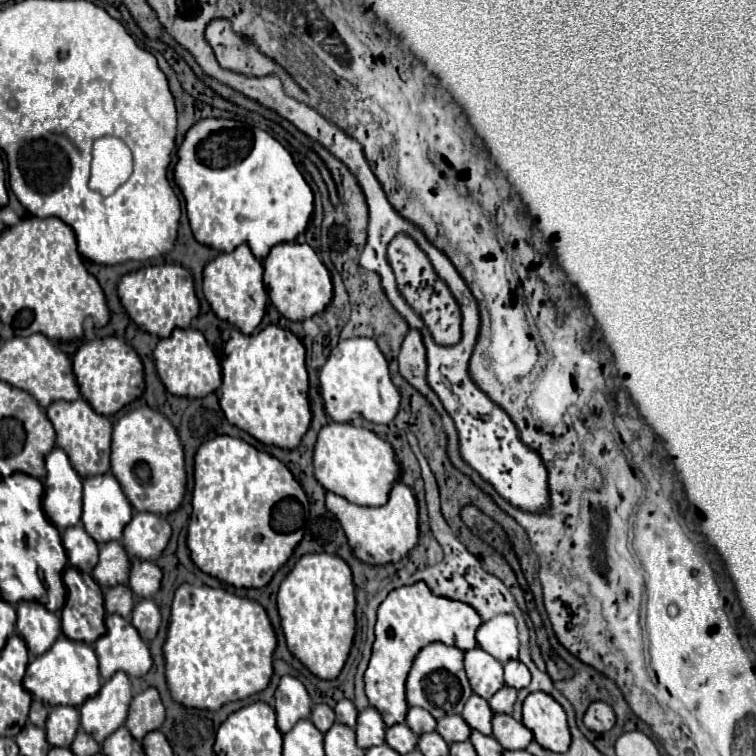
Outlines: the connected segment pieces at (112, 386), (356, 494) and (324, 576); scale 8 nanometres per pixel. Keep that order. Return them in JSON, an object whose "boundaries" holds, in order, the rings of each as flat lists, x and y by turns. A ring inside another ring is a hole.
{"boundaries":[[[114,336,84,342,72,358,72,370,82,398,104,416,118,412,144,392,144,368,136,350]],[[330,422,318,432,314,448,314,476,328,492,344,496,348,502,360,506,380,506,388,500,388,488,396,484,400,466,392,446,374,432,354,424]],[[306,554,278,590,278,614,288,650,318,678,336,678,348,658,356,626,354,582,348,564,332,554]]]}

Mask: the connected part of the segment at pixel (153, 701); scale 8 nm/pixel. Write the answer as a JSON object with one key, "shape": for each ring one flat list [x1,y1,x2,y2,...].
{"shape":[[148,688,134,696,132,714,128,710,126,728,136,740,142,740,148,732,158,730,164,722,164,706,156,688]]}

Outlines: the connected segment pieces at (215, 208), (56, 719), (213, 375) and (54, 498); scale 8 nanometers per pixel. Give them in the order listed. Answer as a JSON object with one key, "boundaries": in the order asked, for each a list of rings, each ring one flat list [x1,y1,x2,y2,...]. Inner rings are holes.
{"boundaries":[[[204,118,198,120,186,134,178,148,178,162,174,166,174,182,186,200,186,212,194,238,200,244,220,252,232,252,240,244,248,244,252,254,262,260,270,248,280,242,294,242,310,222,314,210,314,196,290,152,268,132,248,128,236,120]],[[54,706,46,720,46,738,52,746,70,748,80,726,78,708,74,706]],[[176,328,168,338,162,338,156,344,154,360,156,360,156,370,158,370,162,384,174,396,186,396,186,398,208,396,220,388,220,380,222,380,220,362,216,358,213,347,208,346,200,330,194,330,194,328,178,330]],[[52,448,46,454,42,508,58,530,80,524,80,496,82,478,72,468,66,452,62,448]]]}

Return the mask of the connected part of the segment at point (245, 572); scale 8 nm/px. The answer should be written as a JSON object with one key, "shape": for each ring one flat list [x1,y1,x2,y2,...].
{"shape":[[216,436,208,442,204,442,194,456,194,494,192,494,192,514,190,514,190,522,188,522,188,550,190,550,190,558,192,562,206,574,228,582,236,588,262,588,270,582,270,578,274,576,274,572,290,558,290,554,294,552,294,548,298,546,298,542,302,540,304,534,304,506,300,502,300,498,306,498,302,486,294,480,292,472,284,466,284,462,276,460,274,456,256,450,254,446,250,446,248,442,240,440,240,438,232,438,232,436]]}

